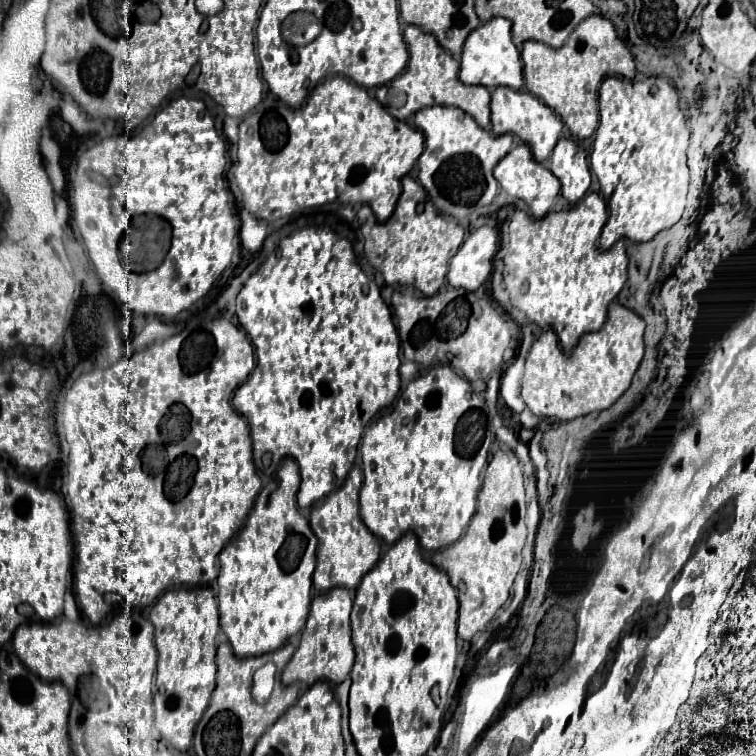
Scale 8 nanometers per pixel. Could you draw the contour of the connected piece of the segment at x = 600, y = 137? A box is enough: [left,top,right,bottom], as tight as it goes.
[591,77,689,249]

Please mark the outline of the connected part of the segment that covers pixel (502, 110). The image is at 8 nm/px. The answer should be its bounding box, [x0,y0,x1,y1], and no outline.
[491,87,563,161]

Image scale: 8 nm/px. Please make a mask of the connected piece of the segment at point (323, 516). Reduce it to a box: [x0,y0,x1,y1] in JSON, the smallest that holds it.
[309,463,381,591]

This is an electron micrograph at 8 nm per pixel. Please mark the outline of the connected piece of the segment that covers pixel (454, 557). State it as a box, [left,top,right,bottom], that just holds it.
[433,451,527,641]

